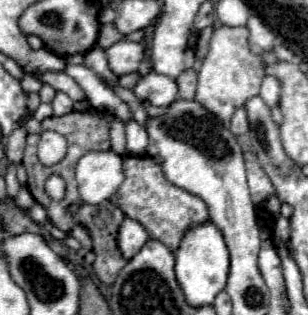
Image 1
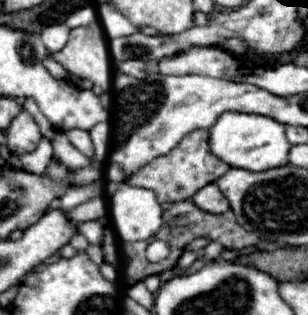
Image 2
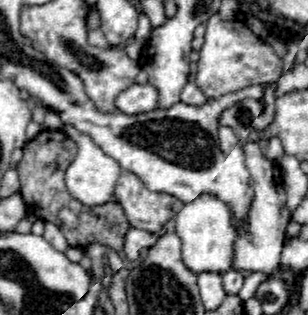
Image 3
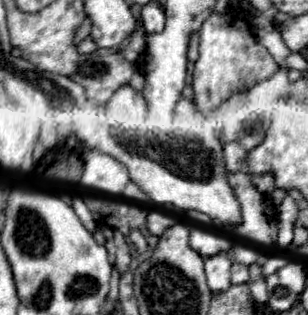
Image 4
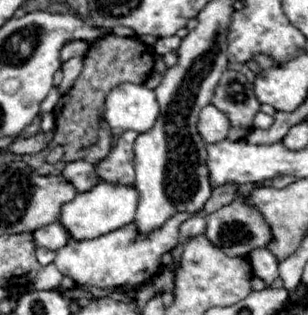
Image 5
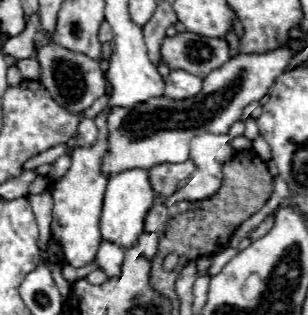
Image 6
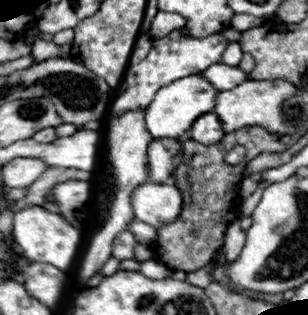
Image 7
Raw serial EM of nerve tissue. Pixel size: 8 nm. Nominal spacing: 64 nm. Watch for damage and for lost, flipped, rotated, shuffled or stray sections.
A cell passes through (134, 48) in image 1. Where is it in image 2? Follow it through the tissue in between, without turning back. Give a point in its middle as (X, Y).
(66, 153)

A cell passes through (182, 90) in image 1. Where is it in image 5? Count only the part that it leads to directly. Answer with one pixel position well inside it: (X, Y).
(223, 196)

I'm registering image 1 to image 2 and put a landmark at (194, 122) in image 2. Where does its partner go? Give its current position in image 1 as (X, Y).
(204, 197)

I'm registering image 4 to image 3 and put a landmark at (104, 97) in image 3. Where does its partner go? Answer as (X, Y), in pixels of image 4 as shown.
(99, 102)

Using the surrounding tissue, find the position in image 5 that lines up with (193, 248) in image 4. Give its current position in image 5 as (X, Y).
(57, 208)

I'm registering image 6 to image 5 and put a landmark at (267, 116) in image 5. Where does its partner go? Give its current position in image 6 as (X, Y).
(174, 28)

